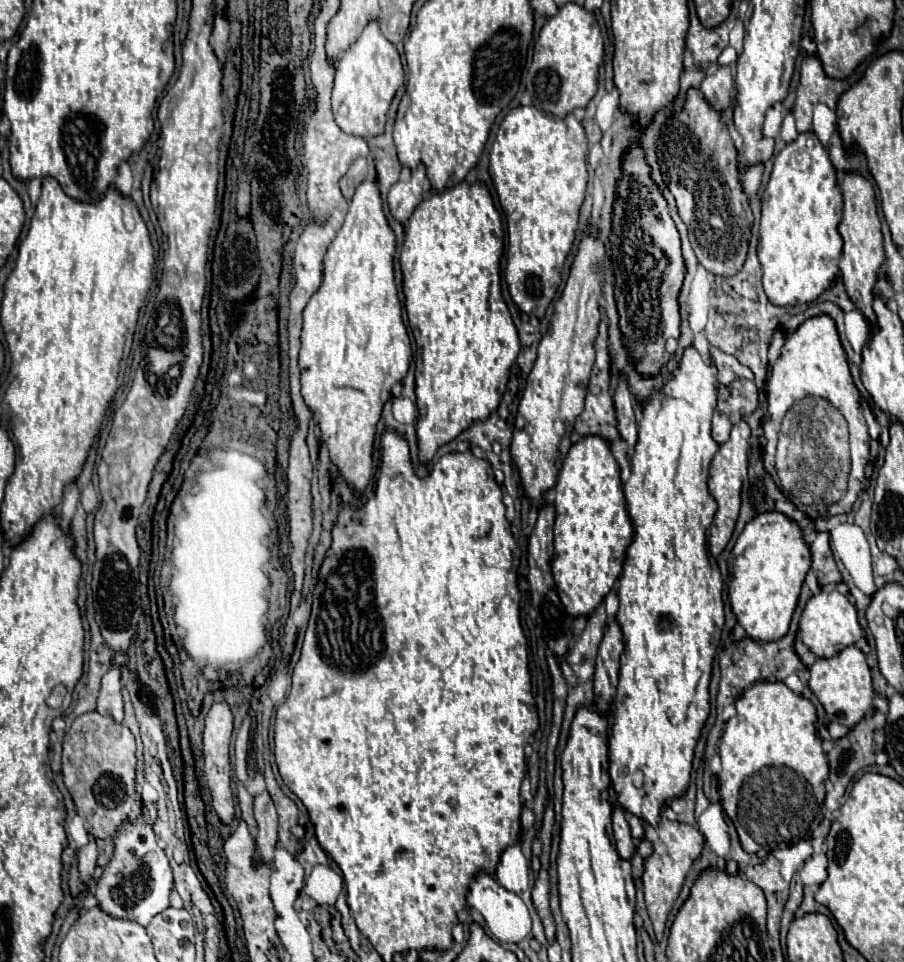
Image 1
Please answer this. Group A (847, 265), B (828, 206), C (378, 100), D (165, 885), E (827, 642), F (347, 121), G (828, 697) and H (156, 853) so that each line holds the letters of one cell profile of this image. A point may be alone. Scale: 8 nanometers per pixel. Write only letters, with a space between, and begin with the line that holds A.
A
B
C F
D H
E
G

